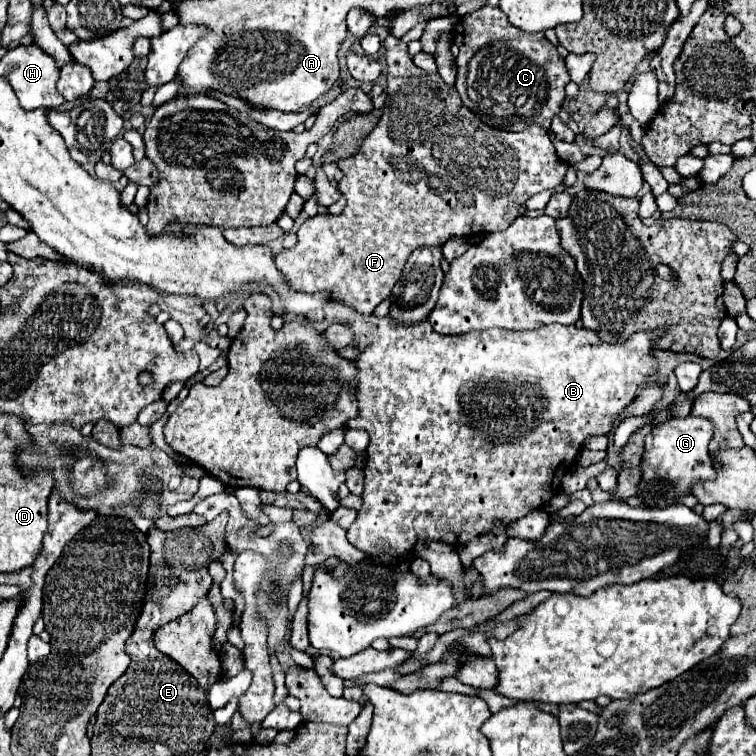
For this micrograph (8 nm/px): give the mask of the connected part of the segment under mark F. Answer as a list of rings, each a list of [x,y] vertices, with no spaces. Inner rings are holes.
[[[396,37],[384,39],[388,87],[382,117],[364,137],[356,155],[338,161],[344,177],[338,183],[348,201],[340,215],[316,215],[298,229],[298,245],[276,255],[276,267],[288,283],[306,293],[330,291],[360,313],[372,313],[398,283],[402,269],[416,247],[444,245],[448,237],[476,237],[506,229],[524,203],[544,191],[554,189],[566,175],[566,163],[556,155],[548,131],[532,125],[520,133],[506,133],[482,123],[462,105],[456,87],[446,85],[440,73],[426,73],[416,67],[408,45]]]

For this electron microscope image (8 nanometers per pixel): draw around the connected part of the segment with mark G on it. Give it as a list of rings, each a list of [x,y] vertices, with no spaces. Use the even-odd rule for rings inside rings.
[[[688,415],[684,419],[668,419],[662,425],[654,427],[644,441],[644,485],[640,485],[640,493],[644,507],[670,507],[680,497],[692,493],[692,485],[696,481],[710,481],[716,477],[716,471],[710,463],[708,443],[712,439],[712,425],[702,417]]]

